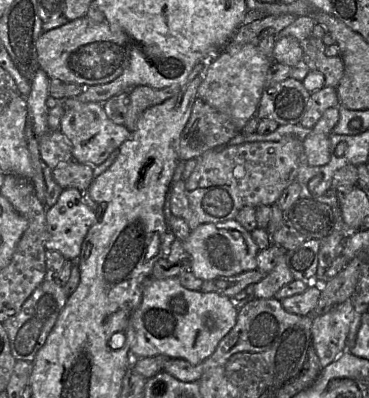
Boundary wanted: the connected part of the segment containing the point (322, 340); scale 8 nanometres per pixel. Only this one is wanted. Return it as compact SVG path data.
M352 295L313 321L313 344L322 368L332 363L346 350L346 340L353 315Z

